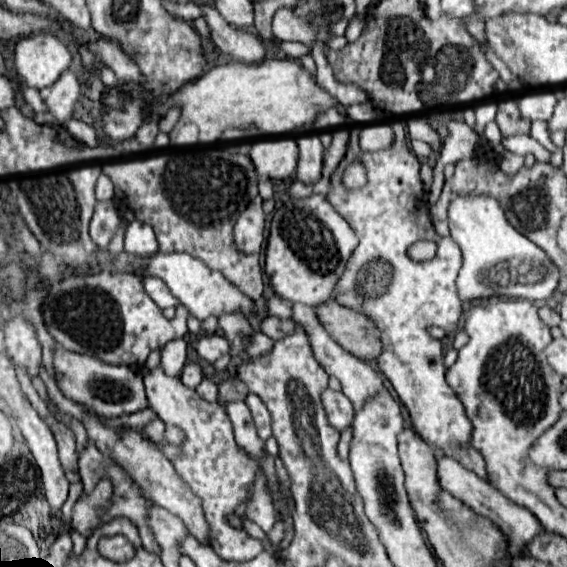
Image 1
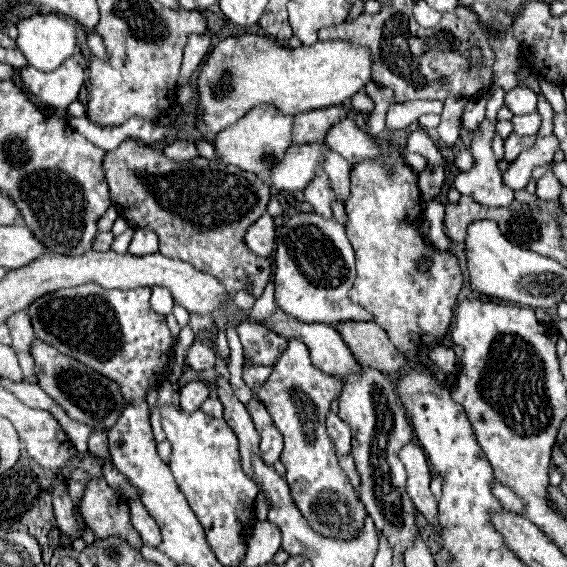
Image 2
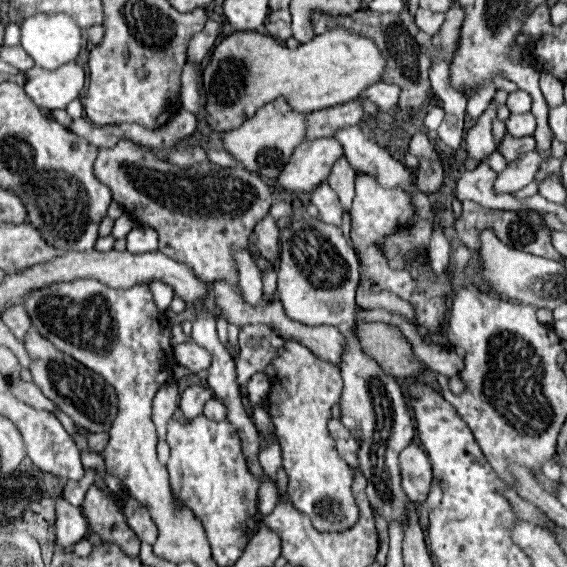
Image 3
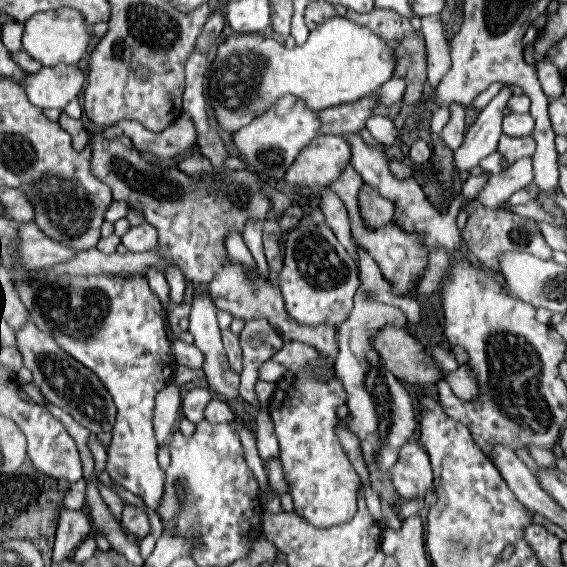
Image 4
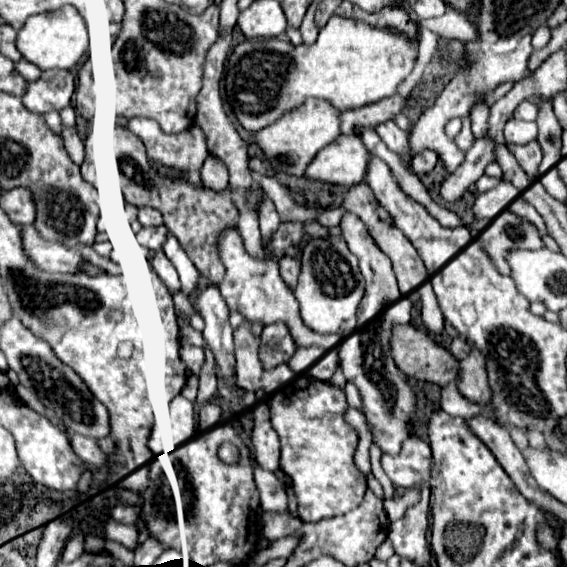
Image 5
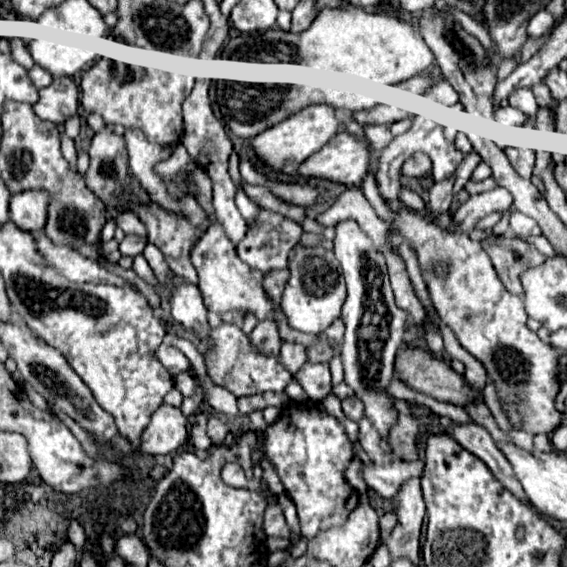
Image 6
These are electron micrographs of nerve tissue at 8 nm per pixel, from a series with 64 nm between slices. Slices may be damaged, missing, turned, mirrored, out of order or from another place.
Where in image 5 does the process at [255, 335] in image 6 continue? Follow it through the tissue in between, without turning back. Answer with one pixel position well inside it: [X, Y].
[276, 345]

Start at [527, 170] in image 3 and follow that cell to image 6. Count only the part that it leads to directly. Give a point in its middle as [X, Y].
[477, 206]

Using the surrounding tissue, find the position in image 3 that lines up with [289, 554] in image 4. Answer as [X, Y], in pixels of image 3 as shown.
[289, 554]

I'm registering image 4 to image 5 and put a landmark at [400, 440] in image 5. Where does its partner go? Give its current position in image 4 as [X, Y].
[395, 448]

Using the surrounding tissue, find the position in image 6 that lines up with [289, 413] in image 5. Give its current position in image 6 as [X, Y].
[288, 432]

